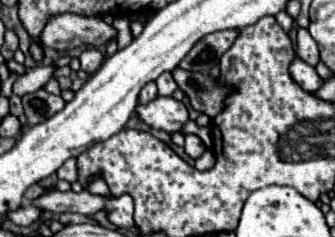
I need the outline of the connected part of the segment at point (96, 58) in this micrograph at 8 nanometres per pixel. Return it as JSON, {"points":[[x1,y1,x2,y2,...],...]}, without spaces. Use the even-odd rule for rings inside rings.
{"points":[[87,49,79,55,81,61,81,69,87,73,95,73,99,69,99,65,103,63,103,55,97,49]]}

